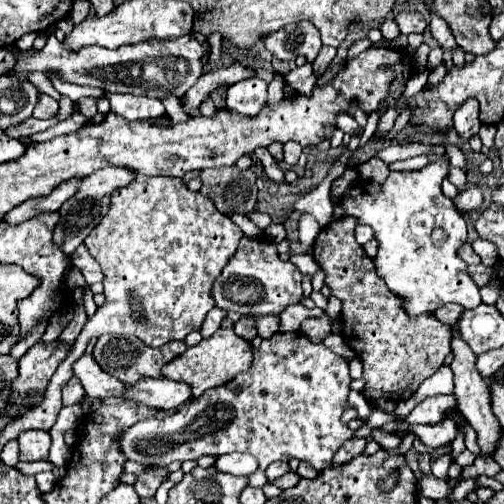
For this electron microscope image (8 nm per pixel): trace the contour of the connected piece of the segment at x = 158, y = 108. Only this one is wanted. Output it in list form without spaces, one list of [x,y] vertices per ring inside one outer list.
[[[105,91],[105,96],[111,101],[111,111],[129,119],[155,119],[165,115],[165,107],[159,99],[151,97],[133,97],[131,94],[112,94]]]

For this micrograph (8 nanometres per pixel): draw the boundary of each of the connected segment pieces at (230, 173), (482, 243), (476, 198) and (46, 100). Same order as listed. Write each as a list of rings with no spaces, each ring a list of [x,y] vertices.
[[[221,167],[221,169],[205,169],[201,171],[201,193],[209,199],[213,199],[215,207],[223,213],[223,215],[231,215],[231,213],[249,213],[255,209],[257,203],[257,185],[255,185],[255,171],[253,169],[245,169],[239,171],[237,167]]]
[[[475,239],[475,241],[471,243],[471,247],[473,247],[475,253],[479,253],[483,265],[487,265],[487,267],[493,267],[493,265],[495,265],[495,261],[497,261],[497,247],[495,247],[491,241]]]
[[[467,187],[463,193],[459,193],[459,195],[453,199],[455,207],[457,207],[459,211],[465,211],[465,213],[477,209],[477,207],[481,205],[481,201],[483,201],[483,195],[481,195],[481,191],[479,191],[477,187]]]
[[[41,95],[41,103],[37,103],[37,107],[33,111],[33,117],[51,119],[51,117],[57,115],[57,109],[59,109],[59,103],[55,99],[51,99],[49,95]]]

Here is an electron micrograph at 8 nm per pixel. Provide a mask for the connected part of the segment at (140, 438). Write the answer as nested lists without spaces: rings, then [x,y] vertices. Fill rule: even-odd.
[[[299,331],[275,333],[271,339],[265,339],[253,355],[255,359],[245,373],[239,373],[227,385],[209,389],[199,399],[185,403],[173,417],[145,419],[129,427],[119,439],[119,451],[125,459],[143,465],[169,465],[173,461],[193,461],[203,455],[241,451],[257,457],[261,469],[267,469],[273,461],[289,459],[309,461],[317,471],[331,467],[331,459],[337,449],[353,437],[353,431],[341,423],[351,383],[347,361],[329,351],[323,343],[311,343]]]

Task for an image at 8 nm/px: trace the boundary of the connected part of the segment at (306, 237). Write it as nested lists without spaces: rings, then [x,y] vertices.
[[[301,213],[301,217],[299,217],[299,241],[301,241],[303,253],[307,253],[307,249],[315,243],[319,231],[321,231],[321,227],[319,227],[317,219],[309,213]]]

